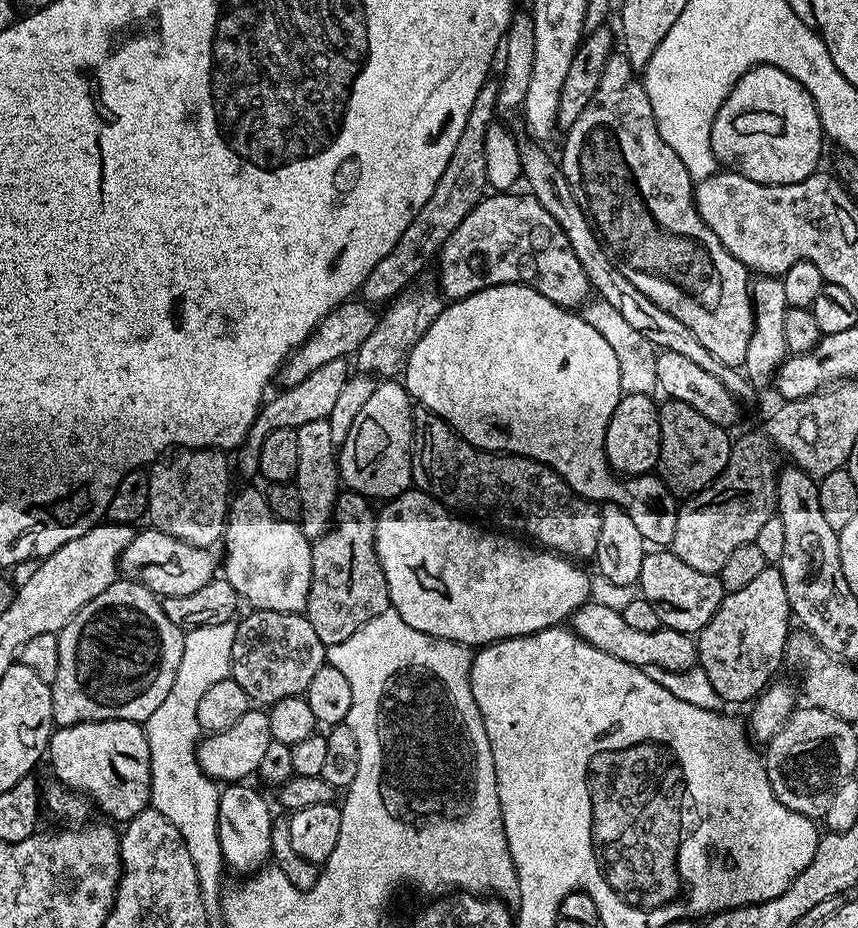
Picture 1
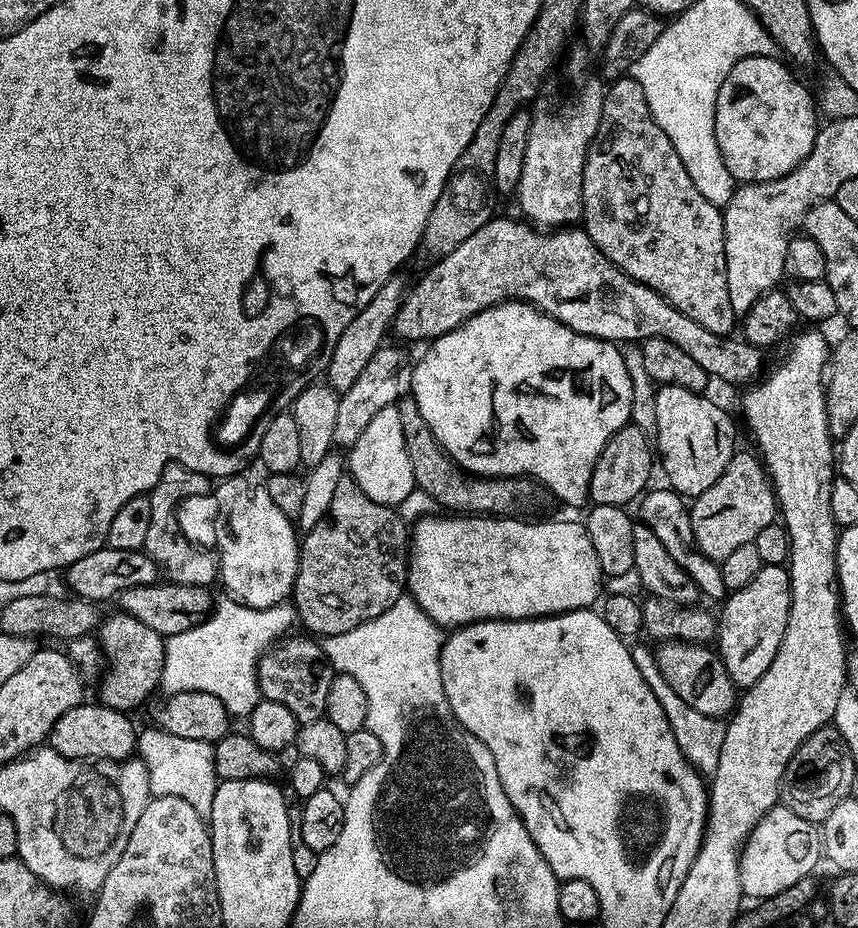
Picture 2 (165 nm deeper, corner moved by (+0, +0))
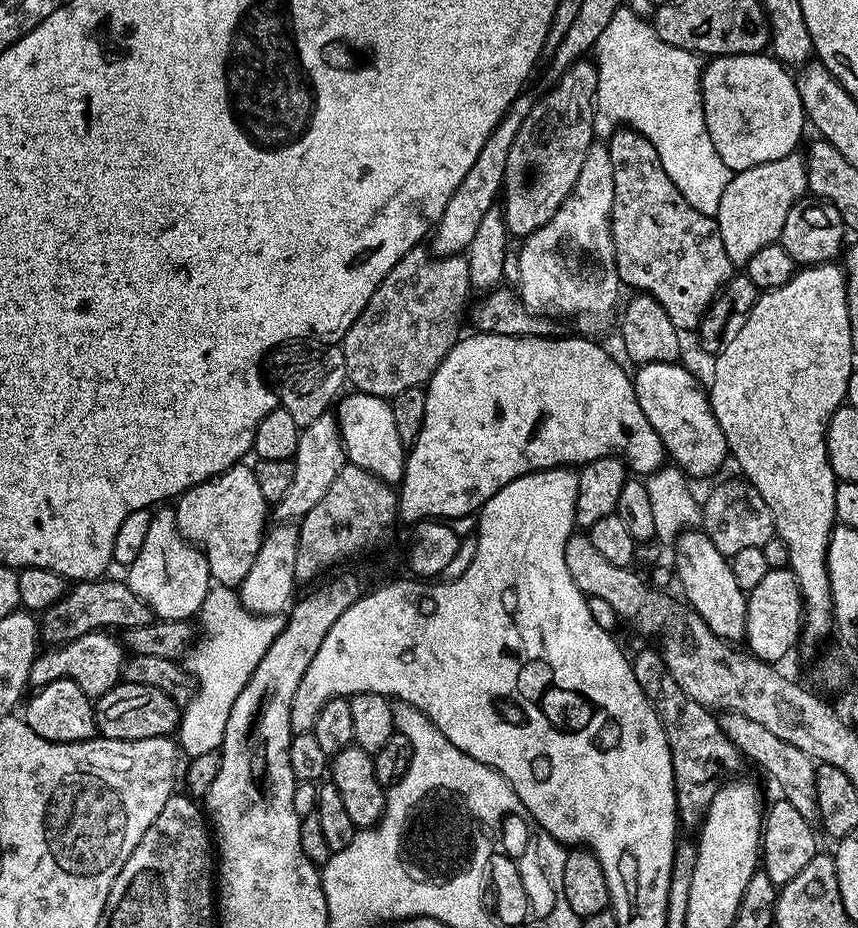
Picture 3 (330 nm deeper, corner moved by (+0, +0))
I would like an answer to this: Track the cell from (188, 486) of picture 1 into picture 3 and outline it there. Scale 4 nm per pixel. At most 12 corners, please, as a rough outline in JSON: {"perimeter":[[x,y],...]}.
{"perimeter":[[176,509],[152,512],[130,590],[160,620],[191,621],[214,584]]}

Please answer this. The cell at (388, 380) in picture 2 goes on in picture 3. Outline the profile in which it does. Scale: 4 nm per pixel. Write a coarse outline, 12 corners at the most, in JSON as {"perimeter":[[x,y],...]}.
{"perimeter":[[303,425],[294,486],[272,510],[281,523],[302,518],[346,463],[340,425]]}

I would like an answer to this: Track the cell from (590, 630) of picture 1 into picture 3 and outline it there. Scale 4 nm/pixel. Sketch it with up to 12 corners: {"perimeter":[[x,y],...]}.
{"perimeter":[[745,714],[720,728],[745,757],[776,779],[779,795],[817,819],[818,764]]}

